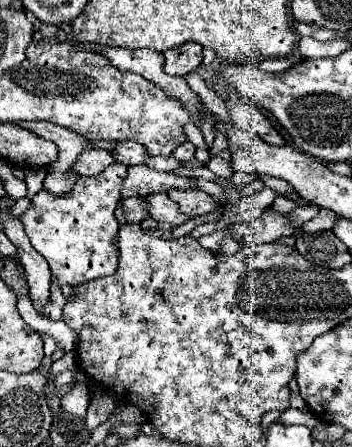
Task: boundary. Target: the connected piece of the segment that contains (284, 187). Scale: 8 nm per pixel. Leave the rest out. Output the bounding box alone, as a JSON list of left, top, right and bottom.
[259,175,297,199]

